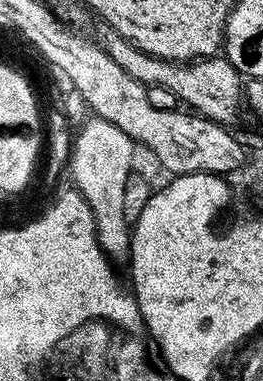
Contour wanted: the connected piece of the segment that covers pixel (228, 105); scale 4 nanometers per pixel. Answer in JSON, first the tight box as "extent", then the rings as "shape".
{"extent":[100,31,244,127],"shape":[[[113,31],[107,32],[107,37],[101,39],[100,45],[105,49],[106,54],[114,60],[119,67],[128,75],[132,75],[132,79],[141,81],[143,85],[149,87],[159,83],[174,83],[170,81],[186,81],[186,97],[184,93],[184,101],[186,101],[191,110],[201,117],[207,117],[208,120],[218,122],[225,127],[234,127],[234,124],[242,117],[242,107],[244,111],[244,77],[236,71],[236,67],[232,67],[232,63],[226,60],[225,56],[215,55],[213,57],[204,57],[189,63],[181,61],[165,61],[159,57],[148,55],[144,51],[140,51],[132,43],[128,43],[119,33]]]}

